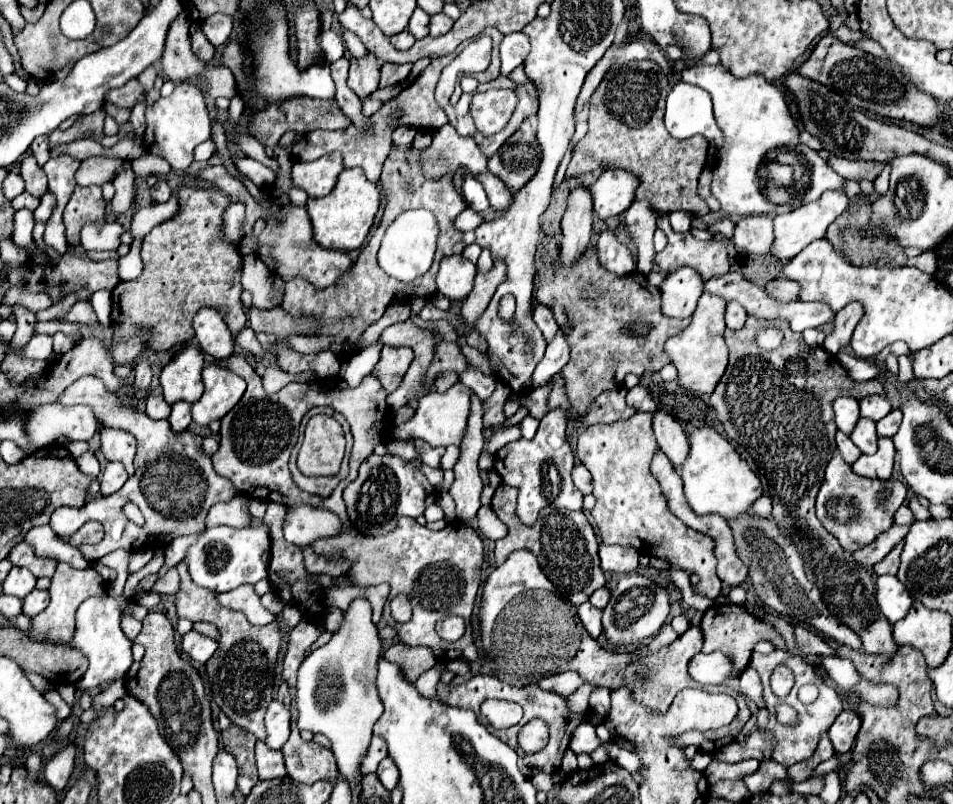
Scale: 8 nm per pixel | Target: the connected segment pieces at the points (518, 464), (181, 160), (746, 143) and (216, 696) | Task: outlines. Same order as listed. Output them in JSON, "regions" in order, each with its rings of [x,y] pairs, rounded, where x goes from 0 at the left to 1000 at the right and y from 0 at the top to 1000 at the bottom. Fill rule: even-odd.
{"regions":[[[[578,511],[568,521],[563,541],[557,549],[542,546],[519,563],[519,586],[526,591],[528,601],[545,606],[542,641],[551,653],[557,653],[563,646],[563,638],[574,628],[591,631],[597,636],[612,633],[612,613],[605,611],[599,598],[603,568],[595,551],[593,531],[593,516],[589,516],[589,511]]],[[[192,101],[184,108],[177,121],[169,121],[158,131],[158,138],[152,138],[154,163],[150,180],[156,190],[171,195],[184,213],[192,213],[203,200],[203,185],[221,170],[221,146],[217,138],[213,113],[200,101]]],[[[727,81],[717,88],[715,96],[719,103],[727,103],[740,111],[748,123],[748,141],[754,153],[754,160],[761,170],[761,180],[752,195],[748,210],[746,240],[757,252],[757,260],[763,267],[817,267],[828,265],[845,252],[859,248],[866,238],[882,233],[882,218],[878,218],[857,188],[841,180],[838,160],[830,146],[824,116],[807,103],[801,93],[784,93],[780,98],[769,96],[757,81]],[[830,183],[849,200],[849,213],[834,208],[834,218],[828,218],[824,230],[811,230],[805,220],[799,218],[801,198],[807,188]]],[[[186,700],[186,710],[190,718],[190,730],[184,738],[186,767],[203,770],[203,775],[219,772],[228,777],[232,787],[230,807],[217,825],[217,840],[219,840],[221,859],[224,859],[224,872],[244,897],[244,902],[263,909],[272,922],[276,922],[278,919],[276,889],[280,884],[280,877],[286,869],[286,832],[289,832],[291,812],[297,795],[293,775],[289,772],[278,780],[263,777],[253,760],[244,760],[230,752],[224,735],[215,735],[213,730],[207,730],[205,725],[200,725],[194,700]]]]}

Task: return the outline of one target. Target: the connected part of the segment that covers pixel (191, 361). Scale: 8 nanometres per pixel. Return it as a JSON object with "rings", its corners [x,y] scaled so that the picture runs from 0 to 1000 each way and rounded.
{"rings":[[[194,429],[169,461],[169,481],[177,504],[186,499],[205,501],[213,491],[211,461],[215,456],[213,437],[205,429]]]}

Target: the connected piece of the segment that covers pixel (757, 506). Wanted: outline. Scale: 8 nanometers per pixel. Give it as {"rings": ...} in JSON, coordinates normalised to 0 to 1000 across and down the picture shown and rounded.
{"rings":[[[799,616],[790,628],[788,636],[796,643],[809,643],[809,618],[807,616]]]}

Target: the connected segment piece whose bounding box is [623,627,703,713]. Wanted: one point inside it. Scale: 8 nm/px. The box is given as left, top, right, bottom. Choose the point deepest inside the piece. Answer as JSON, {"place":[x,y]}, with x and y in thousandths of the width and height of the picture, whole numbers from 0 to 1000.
{"place":[686,846]}

